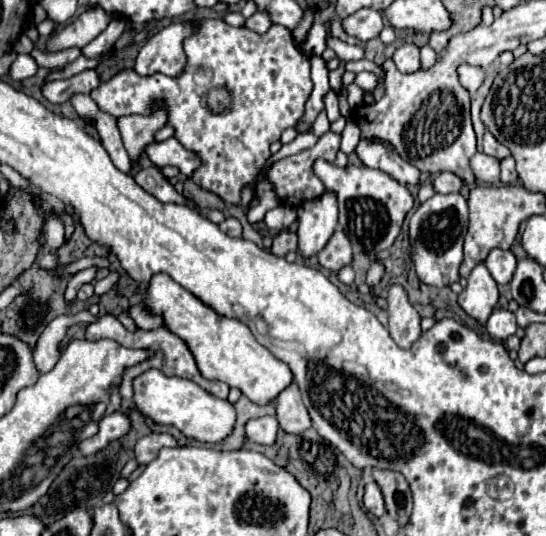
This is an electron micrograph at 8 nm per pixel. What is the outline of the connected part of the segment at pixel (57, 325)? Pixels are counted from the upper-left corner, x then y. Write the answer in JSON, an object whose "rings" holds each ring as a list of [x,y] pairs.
{"rings":[[[78,312],[72,316],[58,316],[56,320],[52,320],[52,324],[48,324],[48,328],[44,328],[36,350],[34,350],[34,364],[38,368],[40,374],[50,372],[58,358],[60,358],[60,342],[66,336],[68,328],[74,326],[76,322],[92,322],[92,314],[90,312]]]}

